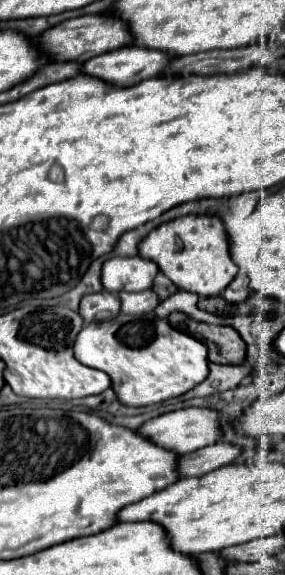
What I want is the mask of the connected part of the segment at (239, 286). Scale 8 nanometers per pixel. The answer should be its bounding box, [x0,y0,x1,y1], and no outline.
[224,275,250,303]

